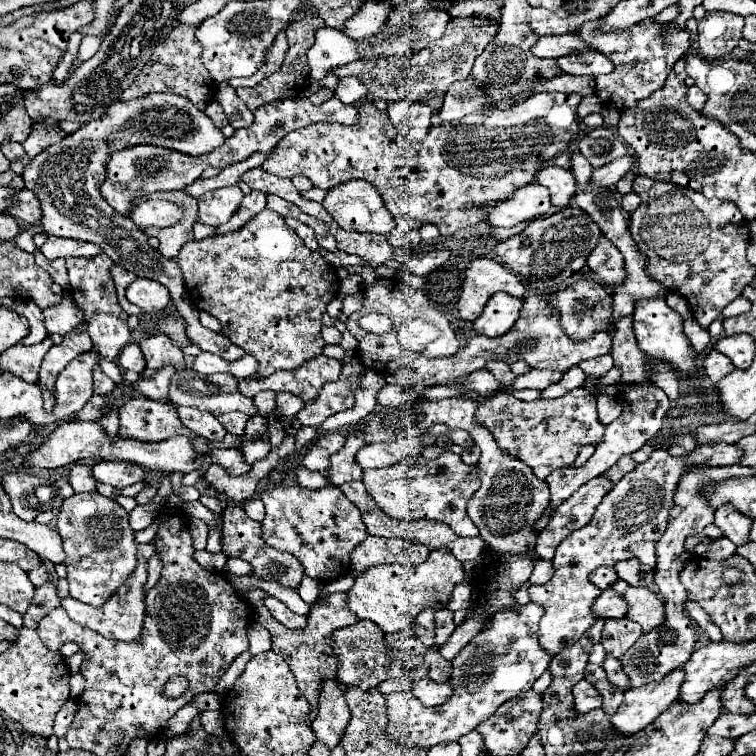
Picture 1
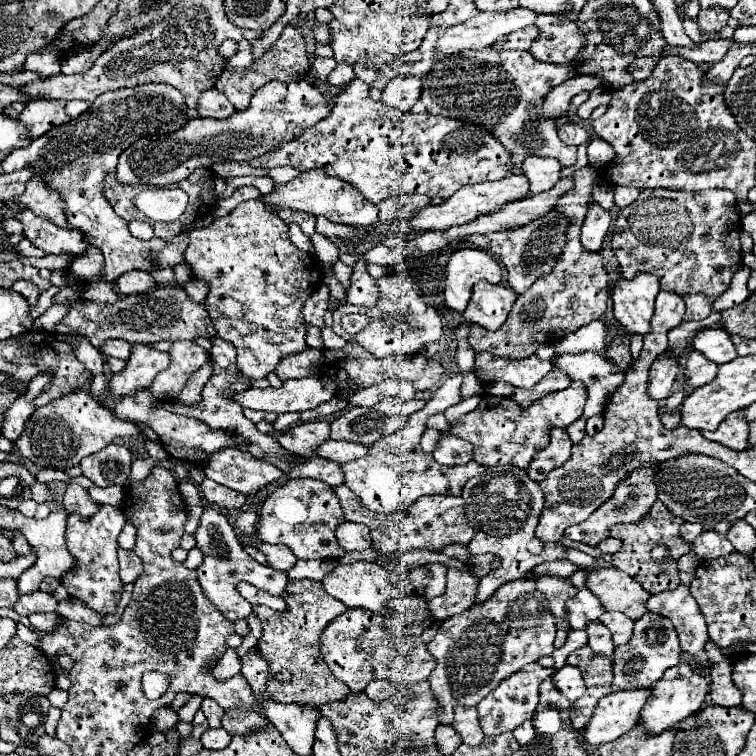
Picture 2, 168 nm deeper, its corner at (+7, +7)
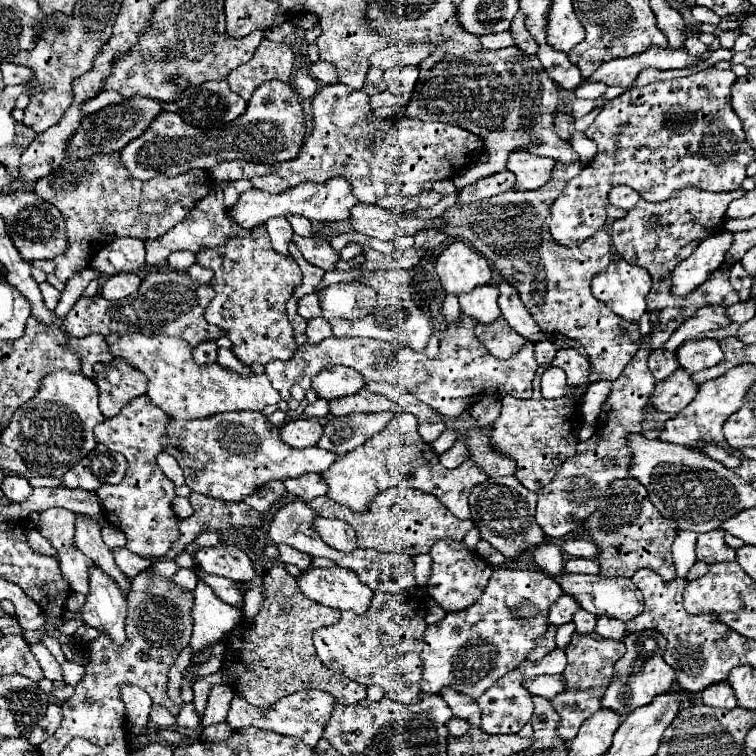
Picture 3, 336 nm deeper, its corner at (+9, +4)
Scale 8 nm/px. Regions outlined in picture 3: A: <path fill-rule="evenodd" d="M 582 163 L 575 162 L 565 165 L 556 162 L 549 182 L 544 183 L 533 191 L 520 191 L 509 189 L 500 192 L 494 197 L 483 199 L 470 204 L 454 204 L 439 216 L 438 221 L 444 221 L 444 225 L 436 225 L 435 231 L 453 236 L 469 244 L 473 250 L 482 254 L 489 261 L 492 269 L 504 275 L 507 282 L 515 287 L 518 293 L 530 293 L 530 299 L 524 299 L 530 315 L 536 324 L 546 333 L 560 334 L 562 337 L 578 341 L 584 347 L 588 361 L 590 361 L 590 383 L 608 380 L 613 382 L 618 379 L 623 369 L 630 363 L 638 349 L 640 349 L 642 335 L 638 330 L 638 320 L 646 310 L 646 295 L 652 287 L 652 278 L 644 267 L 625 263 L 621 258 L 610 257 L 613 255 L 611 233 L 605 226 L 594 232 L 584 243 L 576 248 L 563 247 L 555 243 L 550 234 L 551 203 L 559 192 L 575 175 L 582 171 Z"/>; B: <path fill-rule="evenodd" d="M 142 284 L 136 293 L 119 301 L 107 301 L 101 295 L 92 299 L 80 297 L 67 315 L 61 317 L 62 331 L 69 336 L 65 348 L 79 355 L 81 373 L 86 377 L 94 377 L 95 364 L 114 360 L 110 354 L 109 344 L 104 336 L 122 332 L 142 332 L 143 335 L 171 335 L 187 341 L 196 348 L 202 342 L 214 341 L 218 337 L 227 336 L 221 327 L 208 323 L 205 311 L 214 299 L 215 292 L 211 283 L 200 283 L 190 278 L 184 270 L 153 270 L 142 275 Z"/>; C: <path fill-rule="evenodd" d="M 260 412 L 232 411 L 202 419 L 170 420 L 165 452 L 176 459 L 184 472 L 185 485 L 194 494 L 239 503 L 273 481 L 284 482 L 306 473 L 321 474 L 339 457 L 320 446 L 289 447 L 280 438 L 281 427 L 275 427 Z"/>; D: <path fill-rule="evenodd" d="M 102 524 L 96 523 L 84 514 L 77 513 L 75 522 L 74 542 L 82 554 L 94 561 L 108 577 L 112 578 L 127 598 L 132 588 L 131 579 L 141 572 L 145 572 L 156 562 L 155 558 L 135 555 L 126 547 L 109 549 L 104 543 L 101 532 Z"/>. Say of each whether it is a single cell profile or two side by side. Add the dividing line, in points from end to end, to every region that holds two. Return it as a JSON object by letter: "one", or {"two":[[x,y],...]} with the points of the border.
{"A":{"two":[[612,258],[591,279],[590,292],[615,314],[622,318],[633,319],[636,322]]},"B":{"two":[[103,336],[92,332],[81,337],[69,337]]},"C":"one","D":{"two":[[111,549],[114,562],[130,580]]}}

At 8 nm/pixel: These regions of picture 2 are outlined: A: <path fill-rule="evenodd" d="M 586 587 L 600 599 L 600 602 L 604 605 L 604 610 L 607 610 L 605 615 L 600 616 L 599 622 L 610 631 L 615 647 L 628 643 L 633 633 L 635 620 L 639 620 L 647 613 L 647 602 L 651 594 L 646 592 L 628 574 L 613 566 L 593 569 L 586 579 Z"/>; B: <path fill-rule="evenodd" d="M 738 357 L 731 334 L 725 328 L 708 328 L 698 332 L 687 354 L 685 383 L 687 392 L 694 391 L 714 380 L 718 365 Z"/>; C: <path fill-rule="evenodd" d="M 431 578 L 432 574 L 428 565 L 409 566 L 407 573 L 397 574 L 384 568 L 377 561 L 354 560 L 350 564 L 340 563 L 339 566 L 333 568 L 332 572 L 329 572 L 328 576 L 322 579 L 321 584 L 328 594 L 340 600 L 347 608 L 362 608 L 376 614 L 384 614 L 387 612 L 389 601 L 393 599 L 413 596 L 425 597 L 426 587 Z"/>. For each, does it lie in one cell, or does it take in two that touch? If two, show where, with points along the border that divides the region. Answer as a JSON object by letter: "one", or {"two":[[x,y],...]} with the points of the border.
{"A":{"two":[[607,611],[621,611],[634,621]]},"B":{"two":[[691,349],[697,349],[718,364]]},"C":"one"}

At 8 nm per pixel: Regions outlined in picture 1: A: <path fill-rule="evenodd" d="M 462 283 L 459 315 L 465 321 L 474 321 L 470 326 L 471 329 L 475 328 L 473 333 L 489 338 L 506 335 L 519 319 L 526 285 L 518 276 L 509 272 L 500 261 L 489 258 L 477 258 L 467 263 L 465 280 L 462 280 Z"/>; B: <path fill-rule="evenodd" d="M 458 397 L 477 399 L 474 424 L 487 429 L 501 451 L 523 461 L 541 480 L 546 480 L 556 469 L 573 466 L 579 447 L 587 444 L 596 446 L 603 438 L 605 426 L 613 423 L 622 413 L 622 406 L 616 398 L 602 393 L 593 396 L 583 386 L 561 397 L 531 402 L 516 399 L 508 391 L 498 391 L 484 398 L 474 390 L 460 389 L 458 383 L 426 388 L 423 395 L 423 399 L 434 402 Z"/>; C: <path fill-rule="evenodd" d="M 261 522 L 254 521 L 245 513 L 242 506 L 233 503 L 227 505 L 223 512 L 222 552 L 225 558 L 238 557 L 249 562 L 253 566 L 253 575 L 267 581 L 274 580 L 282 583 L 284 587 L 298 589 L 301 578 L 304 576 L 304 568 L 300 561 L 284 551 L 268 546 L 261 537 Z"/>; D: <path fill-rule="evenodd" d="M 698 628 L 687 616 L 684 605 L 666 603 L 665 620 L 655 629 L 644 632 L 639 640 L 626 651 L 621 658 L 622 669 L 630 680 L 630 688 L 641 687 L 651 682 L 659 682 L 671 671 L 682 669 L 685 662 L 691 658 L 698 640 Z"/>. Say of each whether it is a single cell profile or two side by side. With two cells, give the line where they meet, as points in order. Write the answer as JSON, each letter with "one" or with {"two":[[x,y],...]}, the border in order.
{"A":{"two":[[522,298],[512,296],[504,291],[495,292],[486,301],[474,321]]},"B":{"two":[[596,396],[597,418],[605,425]]},"C":"one","D":"one"}

